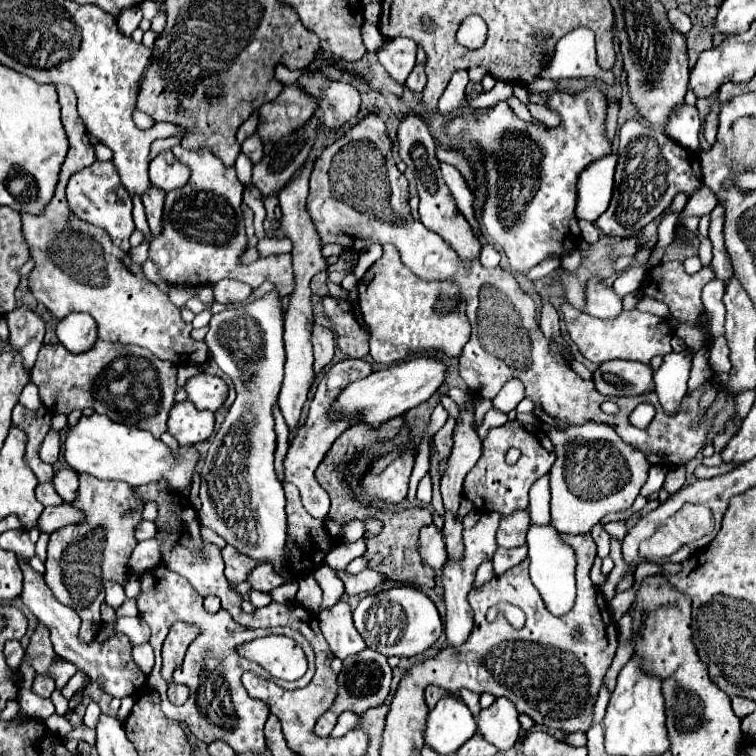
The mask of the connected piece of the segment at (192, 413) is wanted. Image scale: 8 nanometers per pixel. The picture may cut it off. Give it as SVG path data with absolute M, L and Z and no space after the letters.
M188 400L174 404L168 418L168 432L180 446L194 446L210 438L214 430L214 414L208 410L196 410Z

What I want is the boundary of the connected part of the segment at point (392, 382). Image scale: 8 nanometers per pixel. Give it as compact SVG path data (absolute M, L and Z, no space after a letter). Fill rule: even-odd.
M428 356L412 358L402 364L376 370L368 378L356 380L338 396L338 416L352 418L354 414L362 412L366 424L380 426L382 422L402 416L406 410L426 402L446 382L446 376L448 376L448 364L438 358L428 358Z

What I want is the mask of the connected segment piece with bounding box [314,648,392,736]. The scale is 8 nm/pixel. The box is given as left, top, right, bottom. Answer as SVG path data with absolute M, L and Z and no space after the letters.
M366 648L364 652L360 652L360 654L350 656L350 658L344 660L344 668L342 668L338 680L340 680L340 692L338 692L336 702L334 702L332 708L316 722L314 732L316 732L318 736L330 736L332 728L336 726L338 716L340 716L344 710L352 710L352 712L356 712L356 714L364 714L368 708L380 706L380 704L386 700L388 692L390 692L392 668L388 666L386 656L382 656L380 652L374 652L374 650Z

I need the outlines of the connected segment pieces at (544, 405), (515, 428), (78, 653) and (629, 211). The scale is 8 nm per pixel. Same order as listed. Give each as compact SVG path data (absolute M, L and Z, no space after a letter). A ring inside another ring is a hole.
M368 114L364 120L352 126L346 136L336 140L320 154L310 176L308 212L316 224L316 230L320 232L322 244L336 244L338 236L342 234L350 236L348 246L354 250L364 250L370 242L390 242L398 248L402 262L416 276L428 280L452 280L460 288L462 298L466 300L466 316L472 326L472 336L460 354L460 376L480 398L494 400L508 380L518 378L526 388L526 398L534 402L534 415L541 422L556 428L584 424L588 420L610 424L624 442L642 450L654 466L684 466L706 446L708 418L706 414L698 416L698 402L706 392L708 382L704 382L692 394L686 394L676 414L666 414L656 392L628 398L608 398L594 388L594 382L582 380L570 366L556 364L556 360L552 360L548 354L548 340L540 332L536 320L536 304L520 290L514 276L502 268L484 268L478 260L464 266L456 252L438 234L430 232L424 228L424 224L418 224L410 216L408 182L392 160L392 142L386 134L386 124L378 114ZM604 400L618 402L620 412L602 412L600 404ZM640 402L652 402L656 408L654 420L644 430L626 426L628 414ZM694 422L698 422L696 428L692 426Z
M518 420L506 422L500 428L490 428L486 440L482 442L482 456L472 468L472 472L466 474L464 478L464 496L474 502L476 496L482 500L480 510L488 512L498 512L500 516L508 516L516 510L526 510L528 508L528 490L530 486L542 478L554 460L554 448L548 436L540 428L526 428ZM502 448L520 448L522 456L514 466L508 466Z
M18 558L18 564L20 564L22 572L24 572L24 590L22 590L20 598L22 598L22 602L30 608L30 612L32 612L44 626L48 626L50 638L52 638L52 644L54 644L54 652L56 652L60 658L64 658L64 660L76 664L80 670L84 670L84 672L88 674L88 678L94 680L94 682L98 682L98 684L104 688L104 692L108 692L110 696L116 696L116 698L132 696L132 694L142 686L142 670L134 664L134 660L132 660L132 656L130 656L132 644L130 644L128 636L118 634L118 636L110 638L104 646L98 646L96 642L86 644L86 642L80 640L80 636L78 636L78 625L81 624L81 619L78 614L72 608L60 604L60 602L52 596L52 592L50 592L50 588L46 586L44 578L42 578L38 572L34 572L34 570L30 568L30 564L24 564L22 558Z
M628 120L620 128L620 146L618 146L618 164L616 164L616 174L614 174L614 196L610 200L608 210L594 222L604 234L614 236L614 238L630 238L638 236L640 230L650 224L656 216L664 212L664 208L670 206L672 198L680 192L686 196L692 196L702 188L702 172L700 172L700 160L698 154L680 146L674 142L670 136L666 136L664 130L640 124L638 120Z

